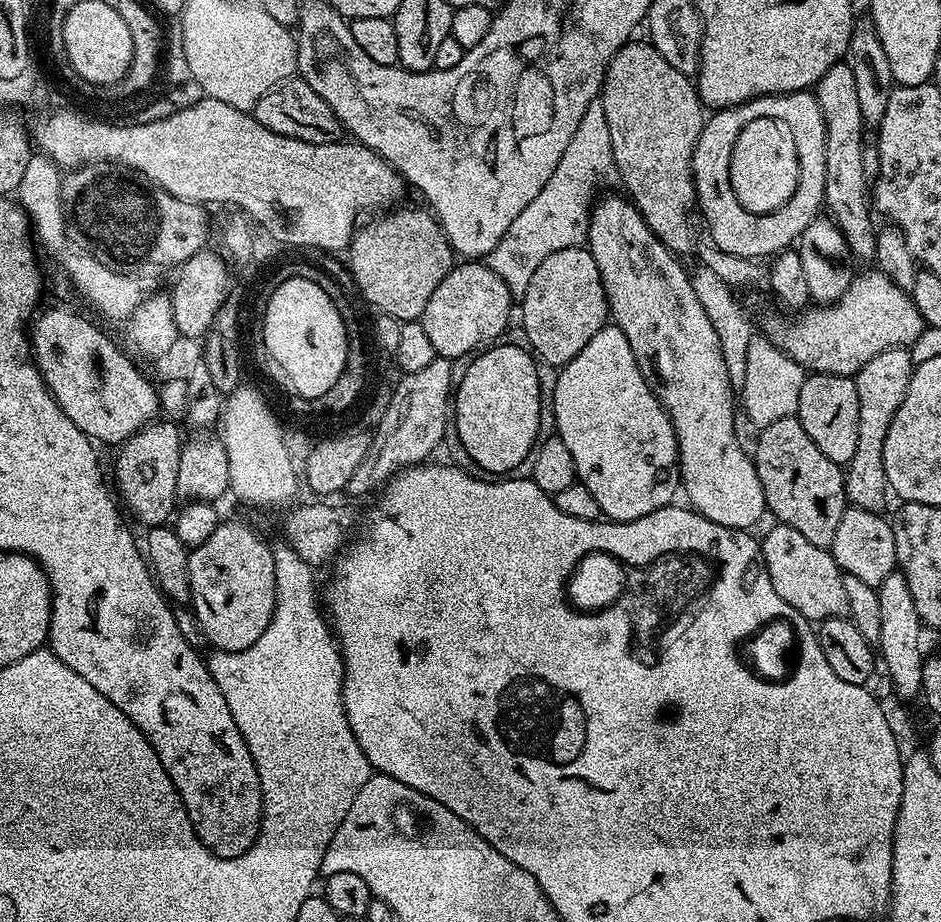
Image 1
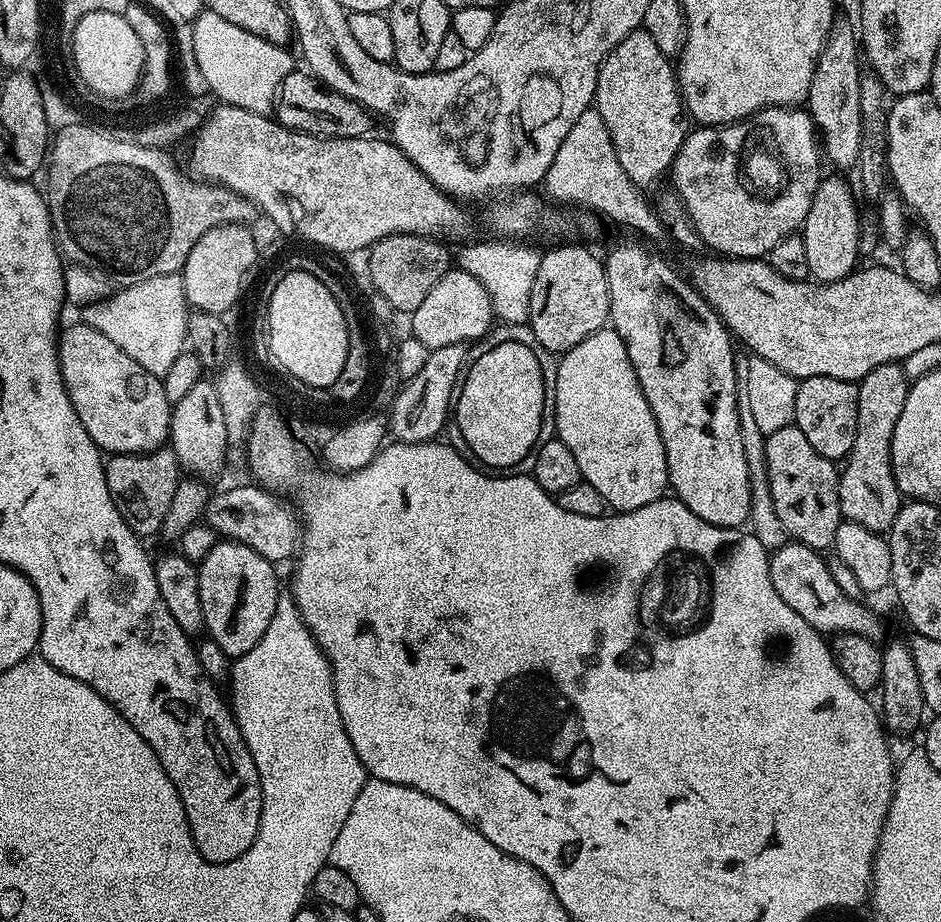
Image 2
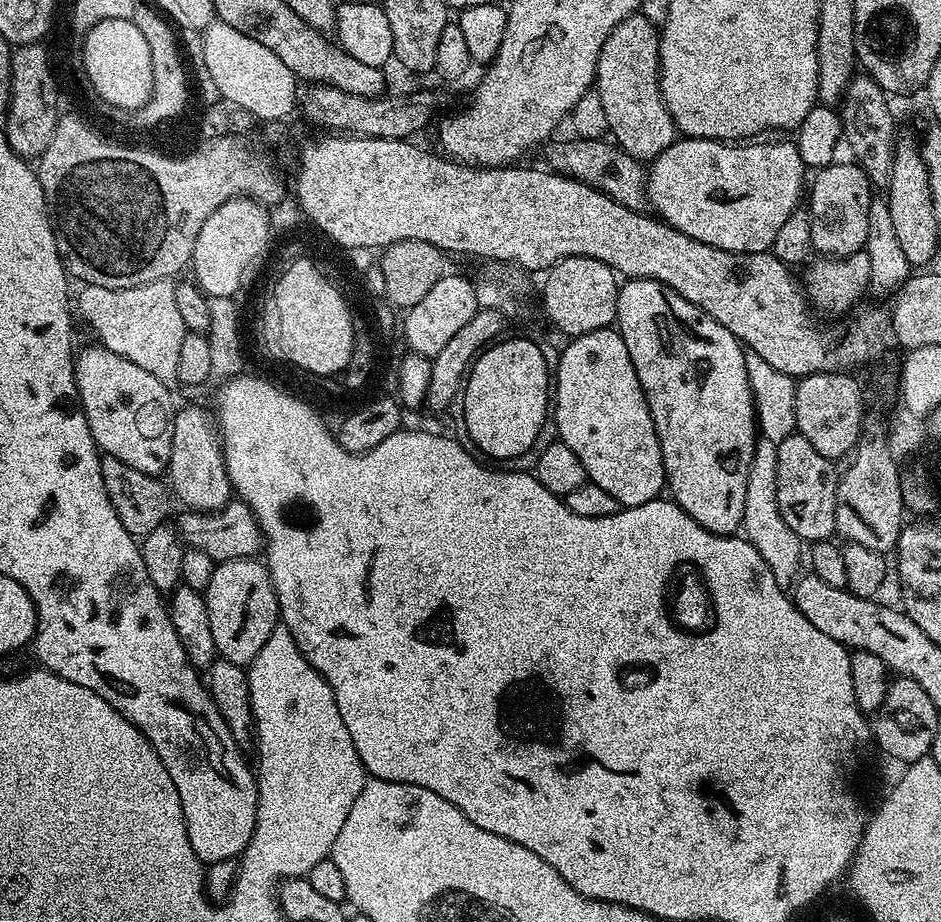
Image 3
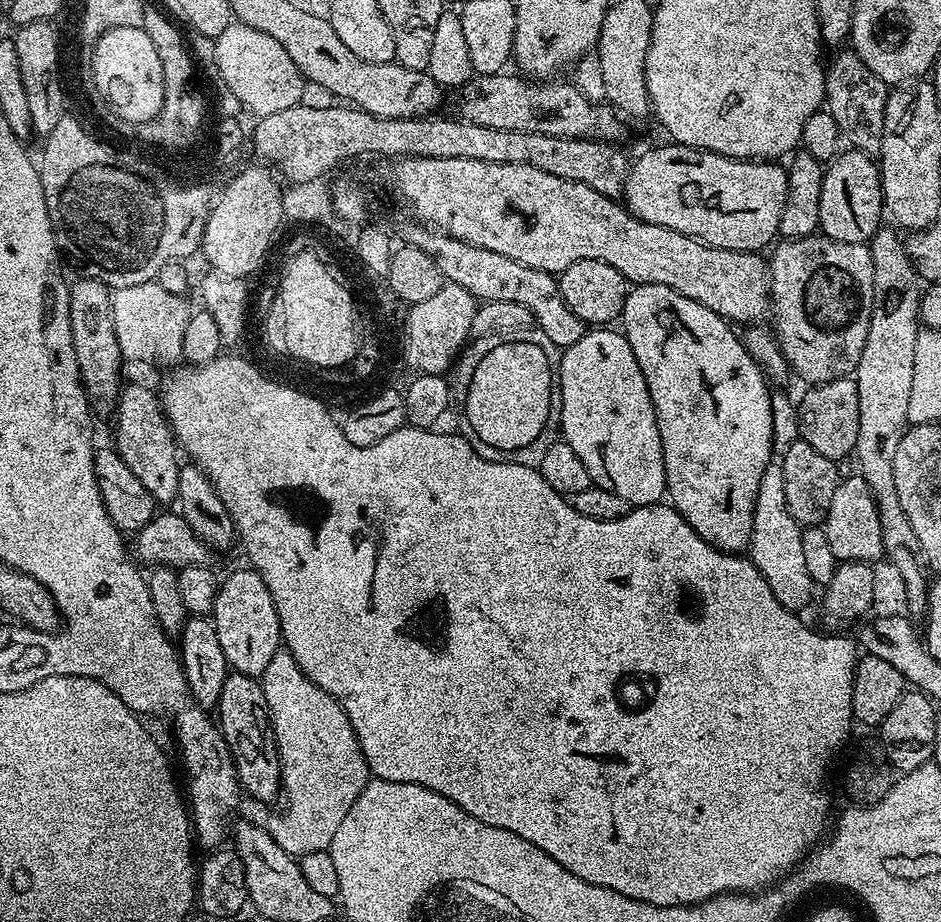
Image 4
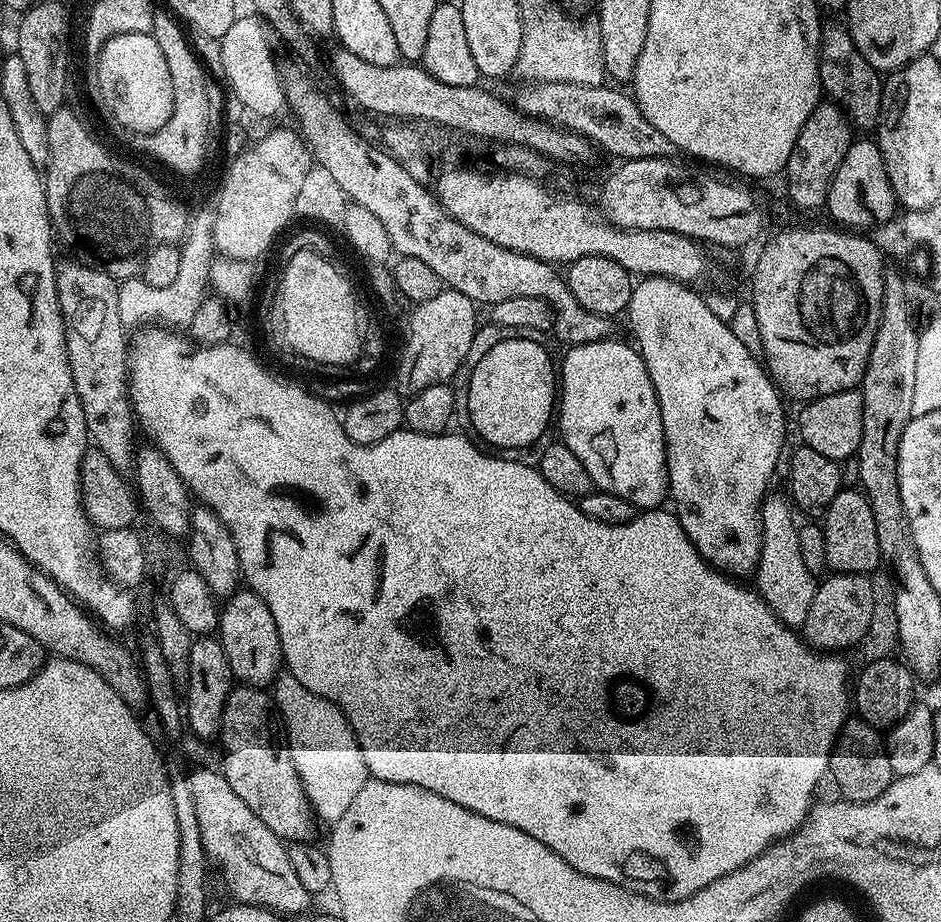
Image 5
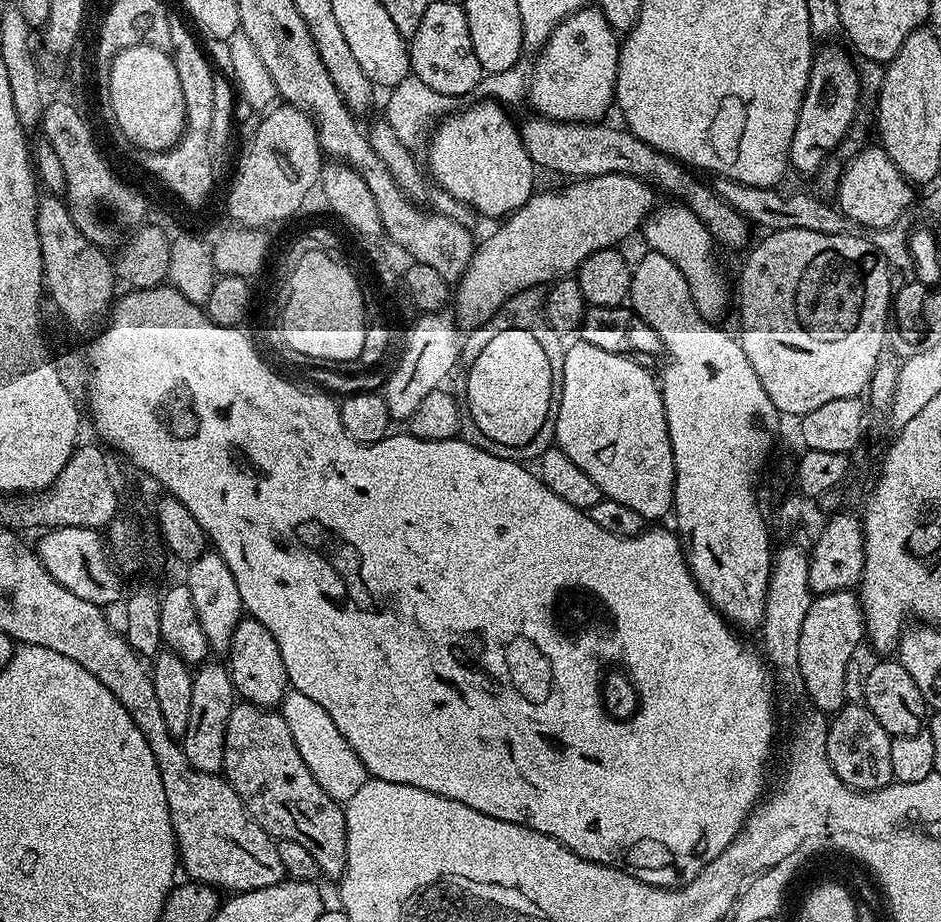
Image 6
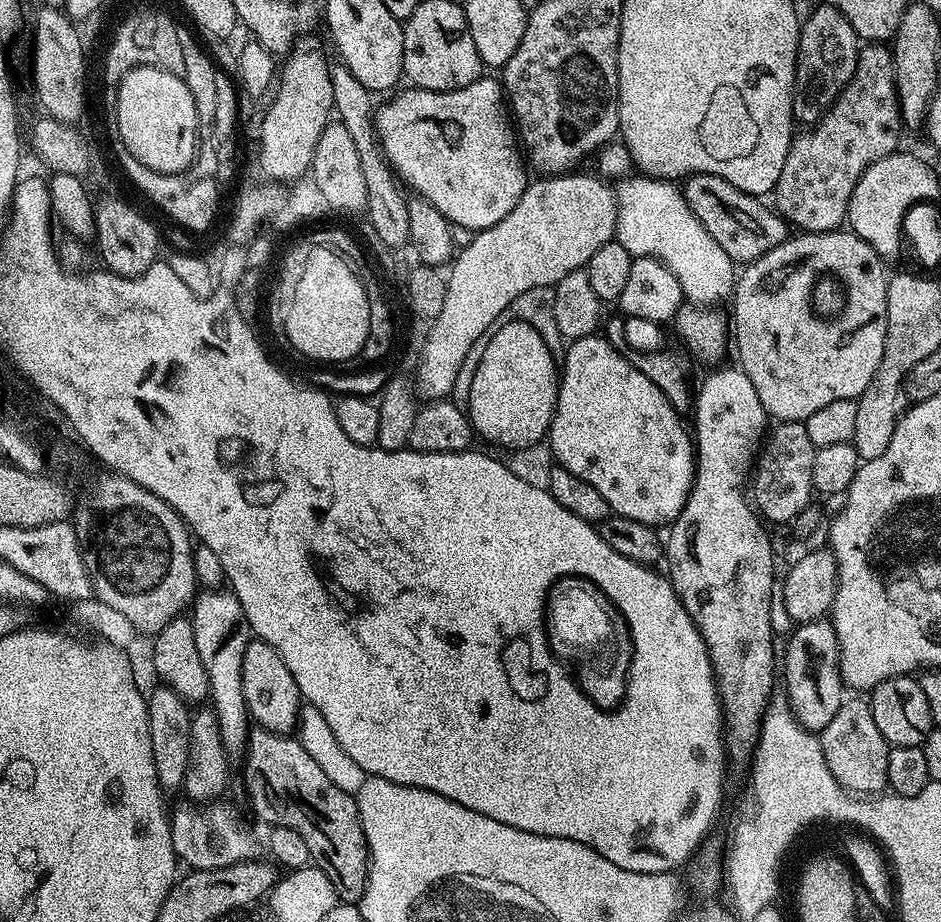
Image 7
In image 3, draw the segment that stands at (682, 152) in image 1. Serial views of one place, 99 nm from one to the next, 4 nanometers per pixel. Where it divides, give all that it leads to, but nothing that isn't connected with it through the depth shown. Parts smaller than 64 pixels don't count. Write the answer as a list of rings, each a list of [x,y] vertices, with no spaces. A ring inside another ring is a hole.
[[[633,14],[614,26],[598,58],[594,91],[602,98],[602,110],[606,110],[609,133],[613,137],[616,135],[615,143],[635,160],[651,162],[677,139],[678,129],[660,93],[660,33],[657,25],[651,24],[644,16]]]

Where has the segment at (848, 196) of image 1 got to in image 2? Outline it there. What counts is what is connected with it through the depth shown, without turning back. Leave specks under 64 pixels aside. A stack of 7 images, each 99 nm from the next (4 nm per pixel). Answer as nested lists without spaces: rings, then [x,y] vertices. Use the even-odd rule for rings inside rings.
[[[837,19],[828,31],[822,54],[816,63],[814,78],[806,101],[806,111],[822,137],[822,152],[836,168],[852,169],[860,153],[860,139],[864,133],[862,118],[862,45],[857,29],[848,20]]]

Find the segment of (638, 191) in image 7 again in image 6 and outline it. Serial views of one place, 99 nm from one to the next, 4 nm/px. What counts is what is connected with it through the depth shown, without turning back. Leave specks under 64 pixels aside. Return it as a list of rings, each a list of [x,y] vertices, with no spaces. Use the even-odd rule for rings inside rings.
[[[683,206],[676,208],[660,208],[649,215],[642,225],[642,237],[653,252],[662,254],[682,270],[686,282],[690,286],[690,294],[694,298],[694,306],[698,314],[709,324],[719,325],[720,319],[728,312],[728,284],[712,257],[714,241],[706,226],[693,212]]]

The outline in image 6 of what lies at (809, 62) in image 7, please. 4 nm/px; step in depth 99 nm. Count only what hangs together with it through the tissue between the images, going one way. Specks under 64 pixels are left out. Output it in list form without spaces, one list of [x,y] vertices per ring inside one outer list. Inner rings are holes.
[[[828,42],[815,53],[810,66],[810,78],[798,110],[794,138],[790,142],[788,158],[793,169],[816,172],[828,160],[828,155],[843,142],[856,120],[860,108],[862,85],[857,65],[851,64],[846,53],[836,43]]]

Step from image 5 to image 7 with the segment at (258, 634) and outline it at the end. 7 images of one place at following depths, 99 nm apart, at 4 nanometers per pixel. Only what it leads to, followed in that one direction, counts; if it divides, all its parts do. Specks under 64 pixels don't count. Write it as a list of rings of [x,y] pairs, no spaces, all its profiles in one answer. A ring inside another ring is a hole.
[[[253,638],[246,646],[246,654],[242,658],[242,694],[246,698],[249,717],[259,727],[280,736],[297,731],[302,707],[298,682],[294,682],[294,674],[286,670],[286,662],[282,662],[278,650],[265,640]]]

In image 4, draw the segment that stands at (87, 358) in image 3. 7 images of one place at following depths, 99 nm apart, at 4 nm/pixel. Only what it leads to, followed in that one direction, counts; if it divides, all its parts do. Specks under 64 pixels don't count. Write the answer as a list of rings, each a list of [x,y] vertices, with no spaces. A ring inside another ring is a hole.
[[[132,384],[129,388],[121,387],[116,404],[116,441],[114,447],[117,454],[134,470],[134,475],[146,486],[152,497],[158,502],[175,501],[178,494],[178,474],[182,467],[176,461],[178,445],[173,437],[168,417],[164,415],[164,406],[159,395],[156,396],[148,388],[140,384]]]

